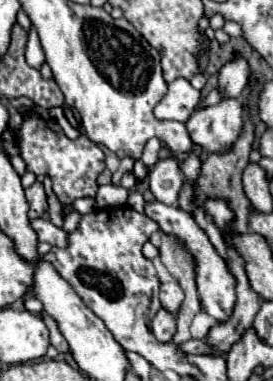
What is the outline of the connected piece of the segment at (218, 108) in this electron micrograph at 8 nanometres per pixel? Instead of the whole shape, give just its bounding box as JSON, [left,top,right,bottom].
[187,99,241,153]

